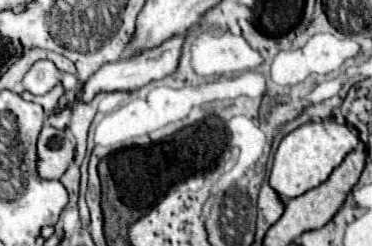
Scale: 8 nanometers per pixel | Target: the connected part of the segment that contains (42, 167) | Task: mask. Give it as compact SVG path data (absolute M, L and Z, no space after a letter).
M45 123L37 141L37 153L39 175L43 179L59 179L73 161L75 143L67 135L67 131L55 129L49 123Z

